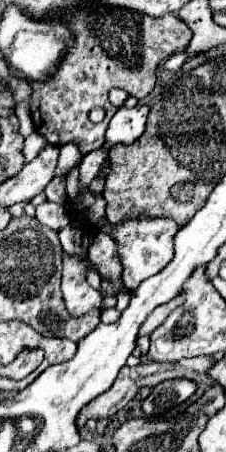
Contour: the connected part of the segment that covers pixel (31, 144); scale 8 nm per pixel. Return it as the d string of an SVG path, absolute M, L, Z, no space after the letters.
M33 132L33 134L29 134L27 138L25 138L25 148L23 148L23 156L25 156L25 164L27 162L31 162L37 154L39 154L39 150L45 146L45 138L39 134L39 132Z

